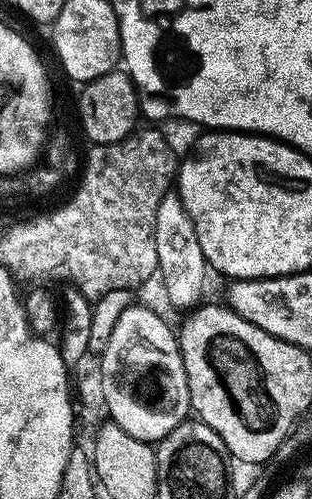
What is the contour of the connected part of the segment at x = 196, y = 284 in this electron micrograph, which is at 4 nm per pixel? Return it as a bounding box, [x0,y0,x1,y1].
[155,190,207,310]

